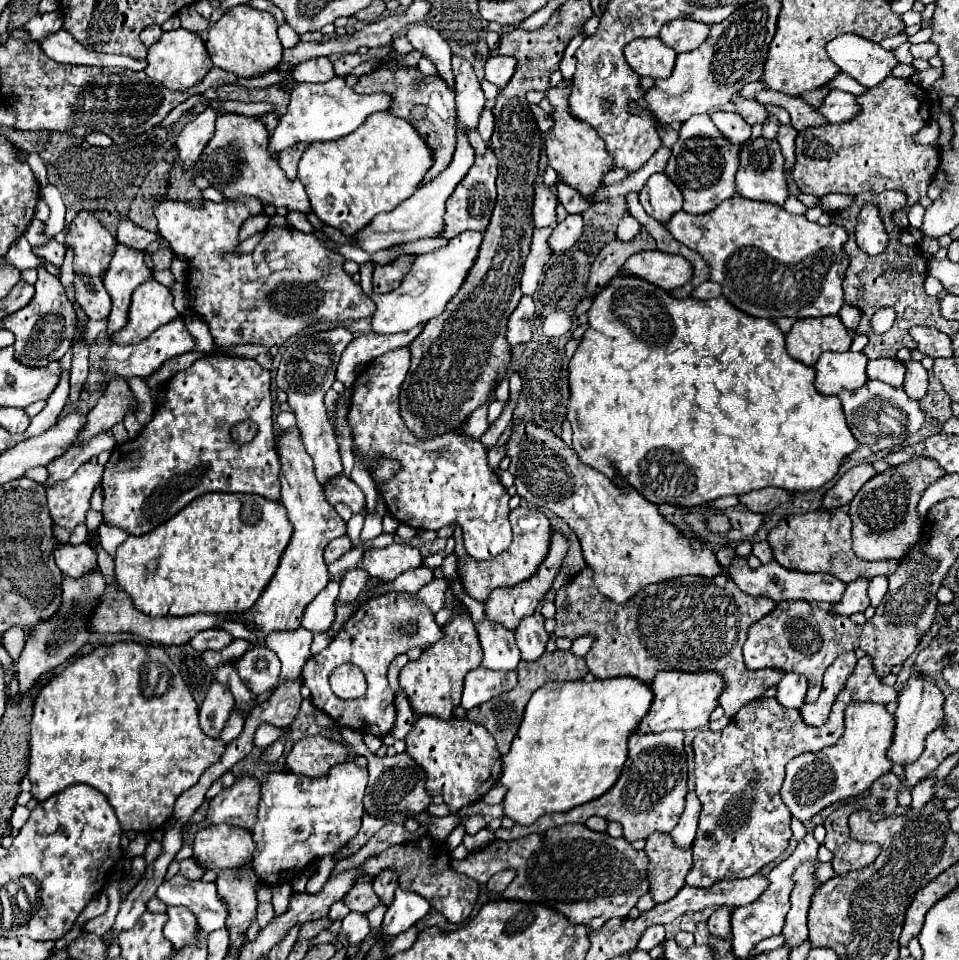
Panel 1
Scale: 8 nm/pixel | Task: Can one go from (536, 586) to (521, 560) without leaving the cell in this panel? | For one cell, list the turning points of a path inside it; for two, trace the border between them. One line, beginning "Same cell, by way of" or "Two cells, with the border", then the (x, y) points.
Two cells, with the border (485, 604), (490, 594), (496, 588), (516, 586), (516, 584), (529, 580), (536, 573), (540, 564), (548, 555), (552, 532)

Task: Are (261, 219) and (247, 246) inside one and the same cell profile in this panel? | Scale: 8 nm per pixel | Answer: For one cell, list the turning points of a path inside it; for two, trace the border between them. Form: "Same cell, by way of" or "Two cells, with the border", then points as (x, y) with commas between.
Two cells, with the border (239, 243), (244, 242), (245, 240), (255, 235), (256, 233), (268, 229)

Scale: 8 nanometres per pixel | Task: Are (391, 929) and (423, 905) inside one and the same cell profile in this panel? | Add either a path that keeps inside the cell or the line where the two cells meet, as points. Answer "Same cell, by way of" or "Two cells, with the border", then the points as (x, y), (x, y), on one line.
Same cell, by way of (407, 917)

